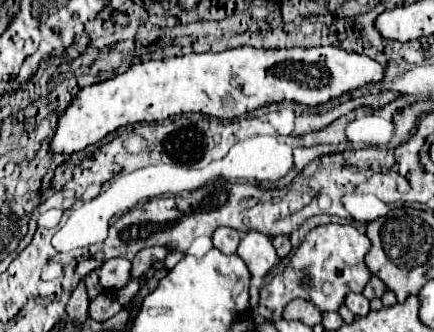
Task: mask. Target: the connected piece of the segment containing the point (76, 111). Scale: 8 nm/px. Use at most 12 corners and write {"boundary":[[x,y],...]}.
{"boundary":[[336,46],[188,54],[82,88],[52,152],[126,124],[318,106],[384,68]]}

